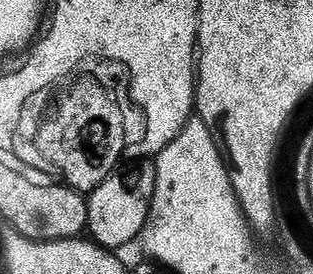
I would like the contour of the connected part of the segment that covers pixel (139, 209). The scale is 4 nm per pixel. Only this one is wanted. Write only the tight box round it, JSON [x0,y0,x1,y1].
[87,161,155,249]

